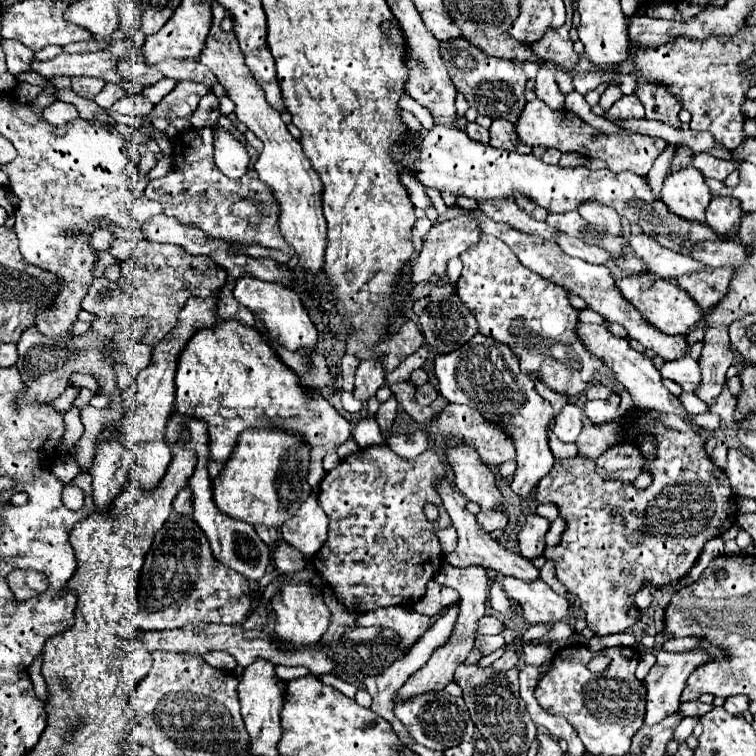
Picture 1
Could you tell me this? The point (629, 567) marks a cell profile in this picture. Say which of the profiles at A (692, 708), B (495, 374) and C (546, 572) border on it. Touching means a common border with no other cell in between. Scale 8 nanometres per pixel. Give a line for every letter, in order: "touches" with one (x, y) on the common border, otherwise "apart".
A: apart
B: touches (543, 477)
C: touches (557, 576)

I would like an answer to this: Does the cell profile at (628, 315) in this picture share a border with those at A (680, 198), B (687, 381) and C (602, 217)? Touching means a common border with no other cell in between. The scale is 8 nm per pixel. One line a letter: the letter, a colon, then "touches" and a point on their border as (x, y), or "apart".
A: apart
B: touches (677, 359)
C: apart

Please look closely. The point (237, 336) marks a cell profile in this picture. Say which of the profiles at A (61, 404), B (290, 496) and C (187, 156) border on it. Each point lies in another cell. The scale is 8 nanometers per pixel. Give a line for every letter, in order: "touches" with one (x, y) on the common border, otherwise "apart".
A: apart
B: touches (287, 432)
C: apart

